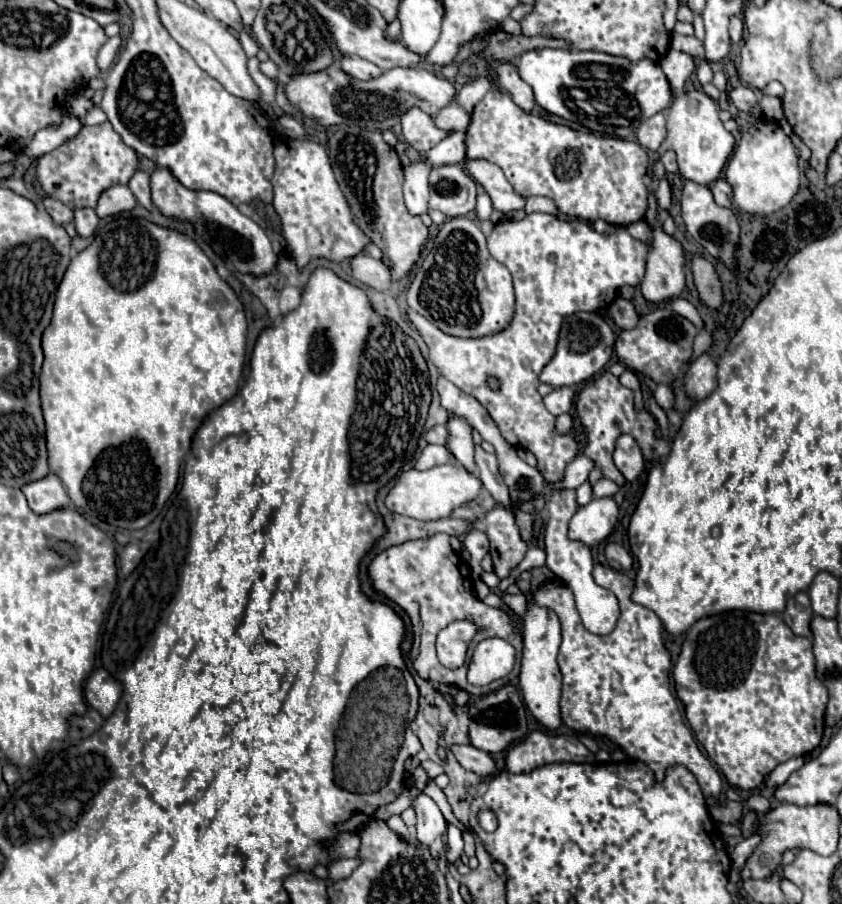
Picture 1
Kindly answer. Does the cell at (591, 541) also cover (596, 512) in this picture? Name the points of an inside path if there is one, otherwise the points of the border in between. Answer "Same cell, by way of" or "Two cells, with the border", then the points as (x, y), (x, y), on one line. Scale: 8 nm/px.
Same cell, by way of (597, 535)

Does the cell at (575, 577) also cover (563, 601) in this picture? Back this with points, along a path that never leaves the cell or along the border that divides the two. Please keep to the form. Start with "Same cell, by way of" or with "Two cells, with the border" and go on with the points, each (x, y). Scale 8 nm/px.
Two cells, with the border (561, 581), (573, 592), (576, 608), (580, 613), (584, 628), (588, 632), (592, 632), (592, 634), (607, 634)

